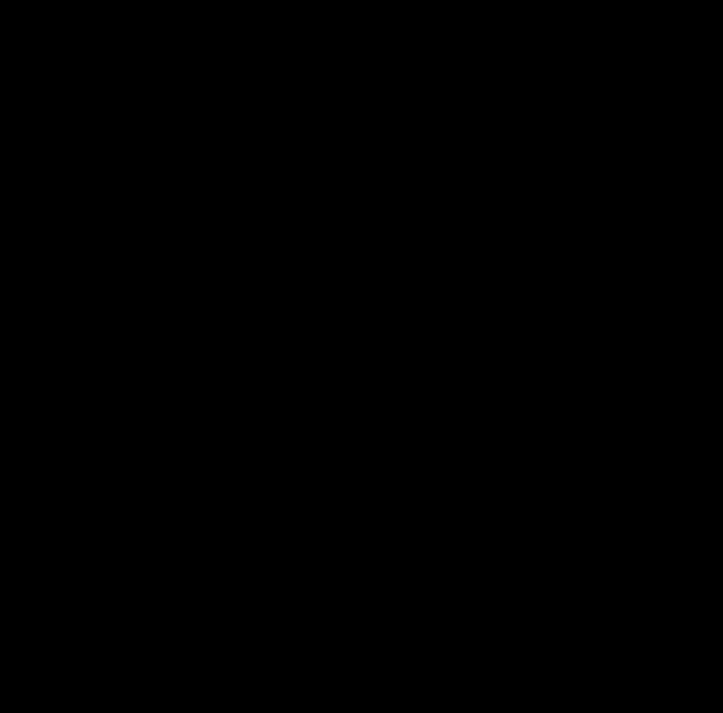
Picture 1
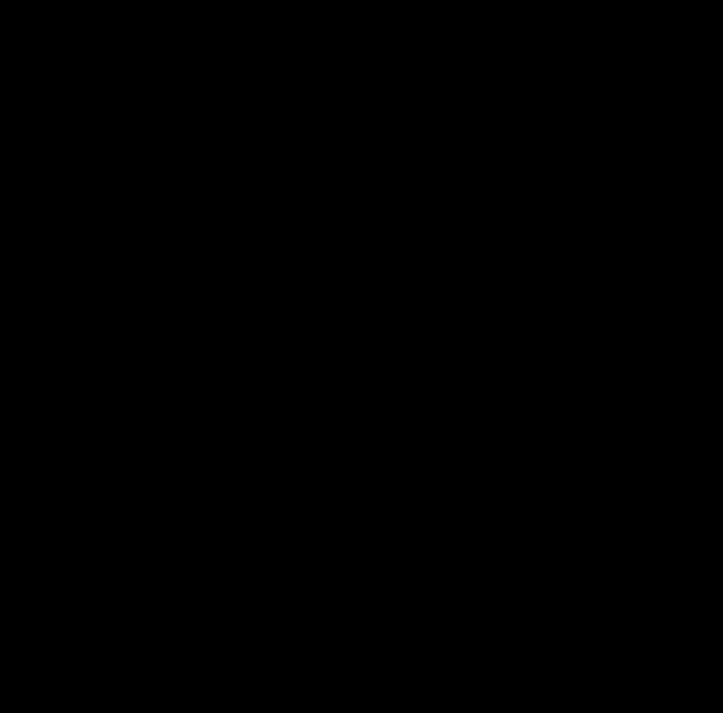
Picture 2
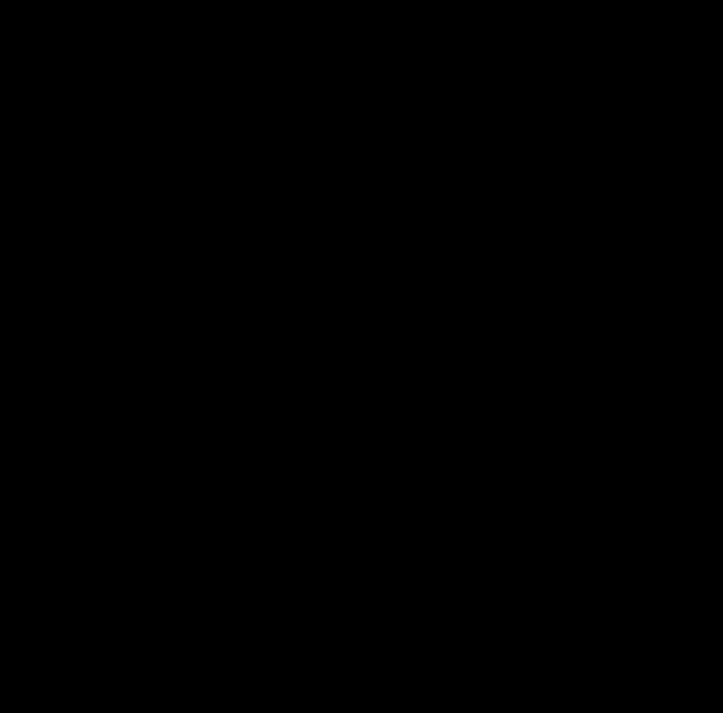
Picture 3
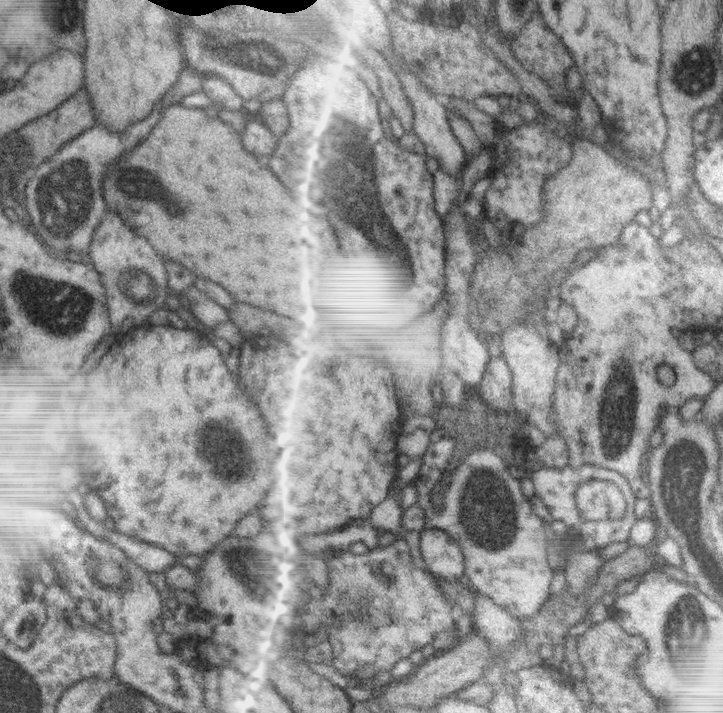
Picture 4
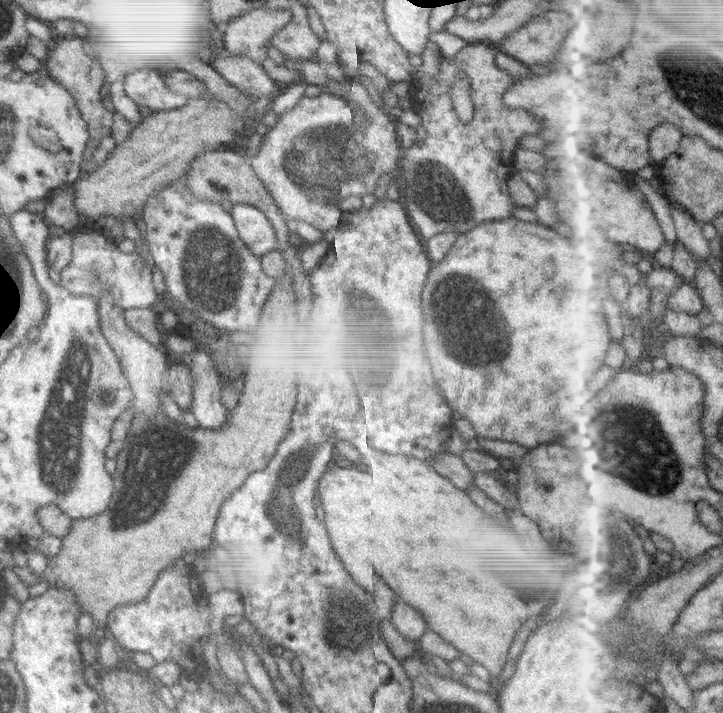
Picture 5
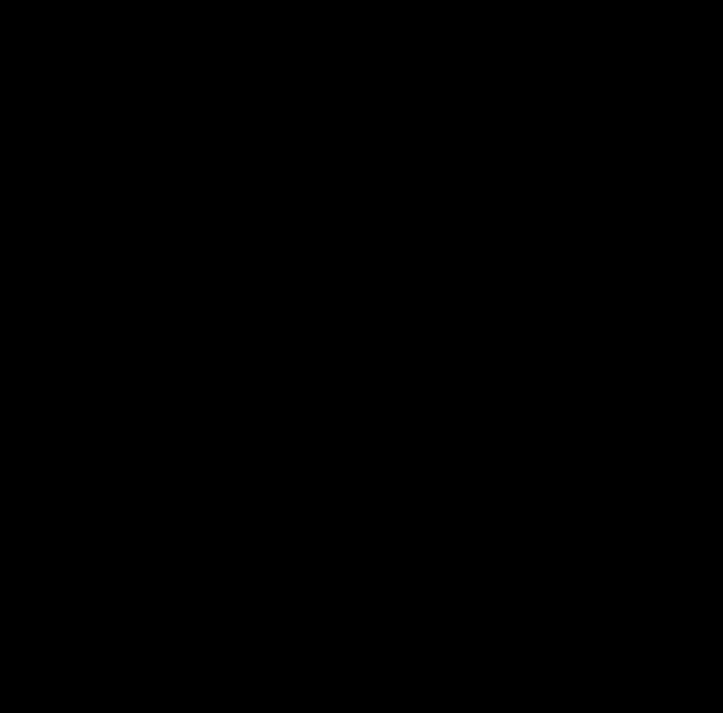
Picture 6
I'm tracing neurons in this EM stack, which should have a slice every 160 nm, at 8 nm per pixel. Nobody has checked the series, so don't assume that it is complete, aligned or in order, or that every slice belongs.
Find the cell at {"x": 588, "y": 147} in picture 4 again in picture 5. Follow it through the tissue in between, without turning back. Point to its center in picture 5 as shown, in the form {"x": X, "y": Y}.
{"x": 171, "y": 481}

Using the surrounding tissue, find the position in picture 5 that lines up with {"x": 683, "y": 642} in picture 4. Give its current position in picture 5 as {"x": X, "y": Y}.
{"x": 11, "y": 129}

